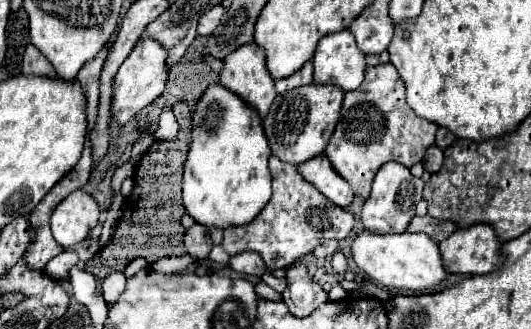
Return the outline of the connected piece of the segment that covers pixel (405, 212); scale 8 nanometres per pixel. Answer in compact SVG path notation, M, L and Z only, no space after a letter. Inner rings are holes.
M396 162L384 164L374 178L372 194L362 208L364 228L376 232L404 232L410 220L416 216L416 204L422 200L422 188L424 182L420 178L414 178L408 168L402 168Z

